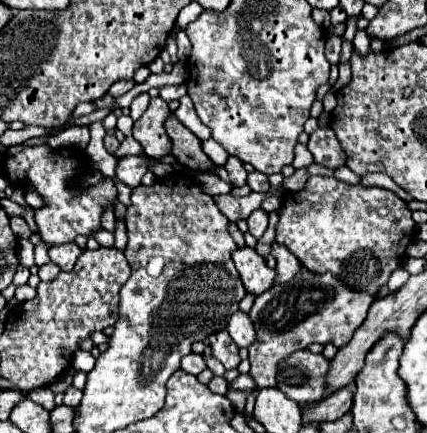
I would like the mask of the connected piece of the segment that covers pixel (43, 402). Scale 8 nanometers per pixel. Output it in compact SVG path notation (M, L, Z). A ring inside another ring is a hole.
M37 387L37 389L33 389L33 391L29 391L29 397L35 401L35 403L39 403L41 407L45 407L45 409L53 409L55 407L55 401L53 401L53 393L47 389L47 387Z

